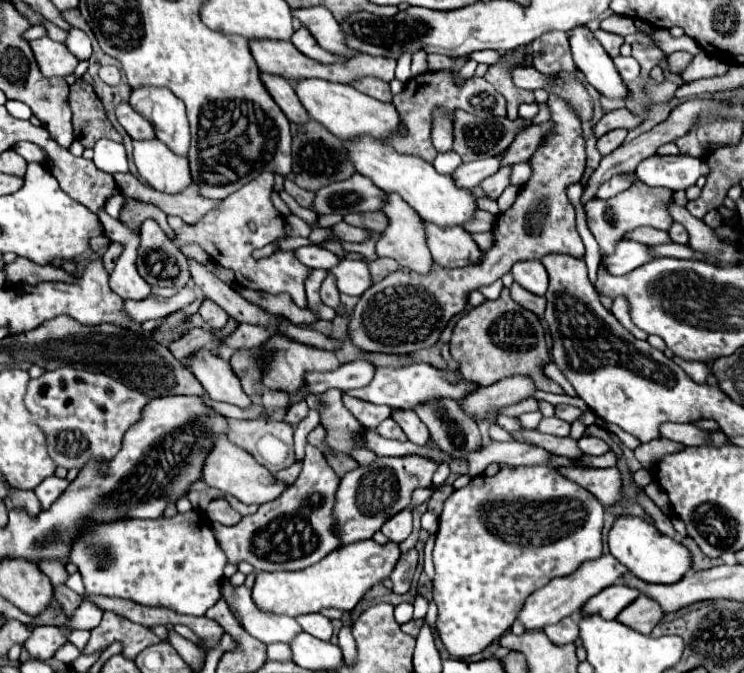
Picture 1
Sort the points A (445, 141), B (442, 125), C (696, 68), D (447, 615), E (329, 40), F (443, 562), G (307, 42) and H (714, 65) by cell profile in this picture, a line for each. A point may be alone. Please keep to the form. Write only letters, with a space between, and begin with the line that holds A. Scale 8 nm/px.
A B
C H
D F
E
G

